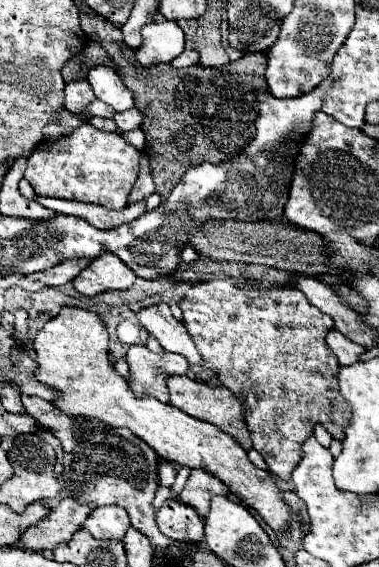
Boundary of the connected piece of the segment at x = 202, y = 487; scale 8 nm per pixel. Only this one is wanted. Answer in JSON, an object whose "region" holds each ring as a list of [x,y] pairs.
{"region":[[[191,472],[183,492],[179,494],[179,500],[205,518],[209,514],[209,502],[213,496],[229,496],[229,490],[225,484],[221,484],[221,480],[209,476],[207,472]]]}

